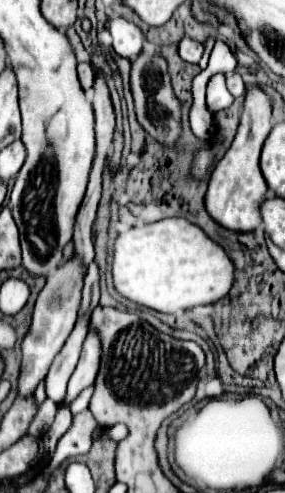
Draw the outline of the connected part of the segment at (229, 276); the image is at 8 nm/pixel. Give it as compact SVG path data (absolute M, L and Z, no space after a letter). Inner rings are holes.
M169 217L121 233L113 253L113 283L125 297L161 313L179 313L223 299L235 281L235 265L227 251L199 225Z

